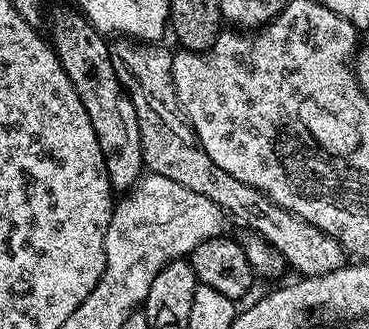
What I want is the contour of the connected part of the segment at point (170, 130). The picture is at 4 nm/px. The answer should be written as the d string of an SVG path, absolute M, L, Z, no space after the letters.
M117 40L109 48L121 86L135 104L144 169L150 174L167 176L167 180L175 180L175 184L183 184L183 188L191 188L191 192L199 192L199 196L207 196L207 200L220 206L226 215L233 217L234 214L246 226L246 231L258 234L263 241L276 248L286 263L298 270L298 275L326 274L346 265L346 251L335 239L287 208L274 204L262 190L256 190L251 184L243 184L243 180L235 180L235 176L223 172L223 168L216 166L211 156L207 156L177 104L171 76L173 54L163 47L136 40Z

